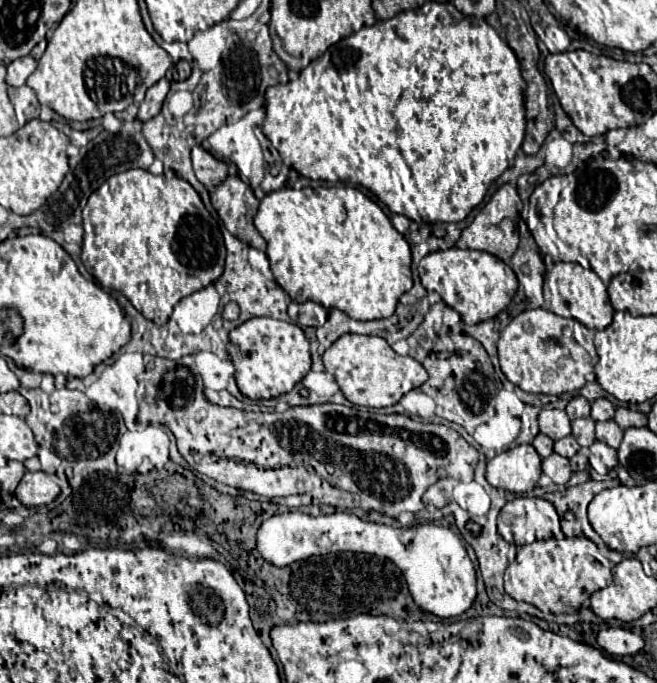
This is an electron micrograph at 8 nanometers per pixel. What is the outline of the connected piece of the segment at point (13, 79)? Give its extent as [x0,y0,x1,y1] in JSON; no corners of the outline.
[7,56,37,86]

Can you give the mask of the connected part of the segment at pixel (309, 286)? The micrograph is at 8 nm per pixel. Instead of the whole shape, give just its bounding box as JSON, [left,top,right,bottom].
[255,186,411,320]

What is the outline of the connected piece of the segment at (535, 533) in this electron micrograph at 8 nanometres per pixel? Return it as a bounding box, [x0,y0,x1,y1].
[497,496,567,550]

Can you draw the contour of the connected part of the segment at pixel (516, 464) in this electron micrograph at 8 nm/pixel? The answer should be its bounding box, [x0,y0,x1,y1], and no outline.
[487,444,541,494]

